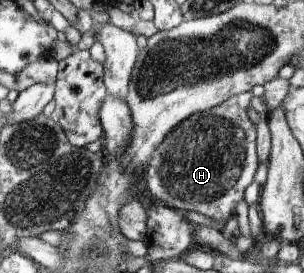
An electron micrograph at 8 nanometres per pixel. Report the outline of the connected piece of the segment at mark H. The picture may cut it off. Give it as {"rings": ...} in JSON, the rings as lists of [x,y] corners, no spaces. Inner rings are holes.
{"rings":[[[250,92],[234,95],[208,111],[184,119],[164,137],[150,157],[142,178],[156,202],[182,213],[194,211],[220,223],[236,216],[236,206],[244,200],[246,188],[254,182],[259,164],[256,129],[247,115],[252,97]]]}

